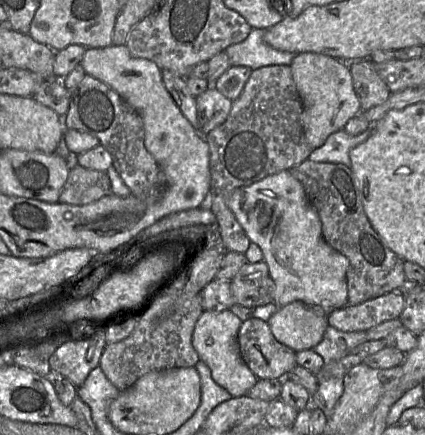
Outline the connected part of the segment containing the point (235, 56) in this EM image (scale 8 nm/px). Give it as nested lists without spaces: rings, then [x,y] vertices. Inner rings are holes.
[[[252,28],[249,36],[240,43],[228,46],[224,52],[231,66],[245,66],[252,70],[271,65],[290,65],[297,54],[278,51],[267,45],[263,39],[265,30]]]

